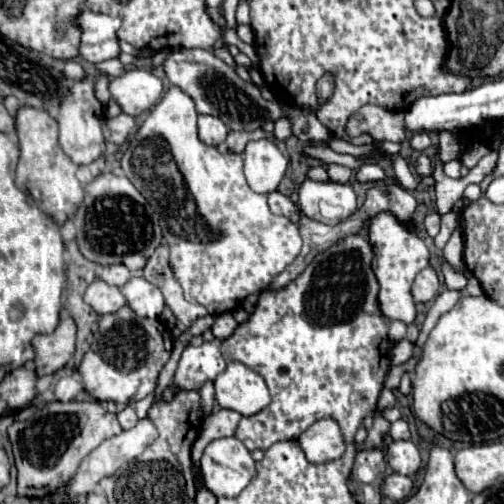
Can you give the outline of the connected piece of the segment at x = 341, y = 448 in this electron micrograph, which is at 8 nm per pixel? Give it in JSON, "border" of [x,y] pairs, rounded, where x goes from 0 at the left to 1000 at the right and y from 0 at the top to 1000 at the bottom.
{"border":[[[661,831],[625,835],[593,871],[605,907],[613,919],[645,919],[673,911],[685,899],[685,879],[673,855],[673,843]]]}

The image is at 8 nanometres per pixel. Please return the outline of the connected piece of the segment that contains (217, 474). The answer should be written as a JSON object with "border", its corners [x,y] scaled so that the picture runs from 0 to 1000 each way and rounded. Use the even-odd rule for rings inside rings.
{"border":[[[470,867],[427,871],[403,895],[399,938],[427,986],[470,986],[506,946],[506,915]]]}

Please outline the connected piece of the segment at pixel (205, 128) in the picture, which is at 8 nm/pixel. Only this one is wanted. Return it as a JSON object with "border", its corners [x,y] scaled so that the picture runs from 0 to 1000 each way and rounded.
{"border":[[[395,228],[395,276],[411,288],[435,288],[450,272],[450,252],[435,232]]]}

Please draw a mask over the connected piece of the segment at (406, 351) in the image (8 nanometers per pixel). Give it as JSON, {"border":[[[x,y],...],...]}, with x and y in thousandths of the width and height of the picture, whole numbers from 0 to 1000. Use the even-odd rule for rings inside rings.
{"border":[[[796,677],[788,685],[780,685],[780,724],[792,724],[792,720],[808,720],[808,712],[815,712],[819,704],[819,681],[815,677]]]}

